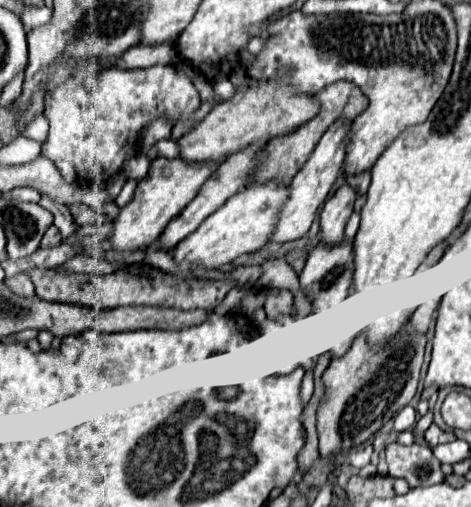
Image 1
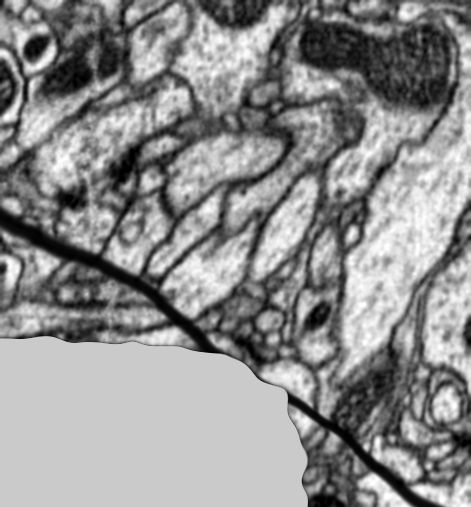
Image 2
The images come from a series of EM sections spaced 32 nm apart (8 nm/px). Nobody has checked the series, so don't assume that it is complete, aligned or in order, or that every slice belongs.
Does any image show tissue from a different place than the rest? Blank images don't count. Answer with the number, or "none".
none

